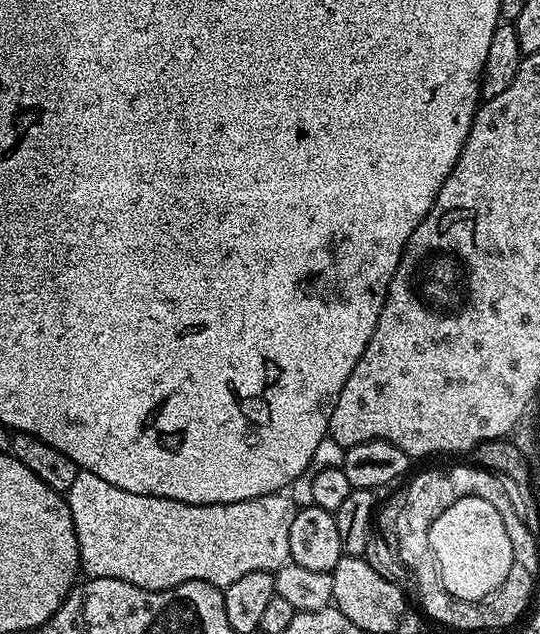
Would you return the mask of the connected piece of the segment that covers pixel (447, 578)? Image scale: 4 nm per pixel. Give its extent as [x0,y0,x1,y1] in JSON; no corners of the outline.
[429,496,514,602]

